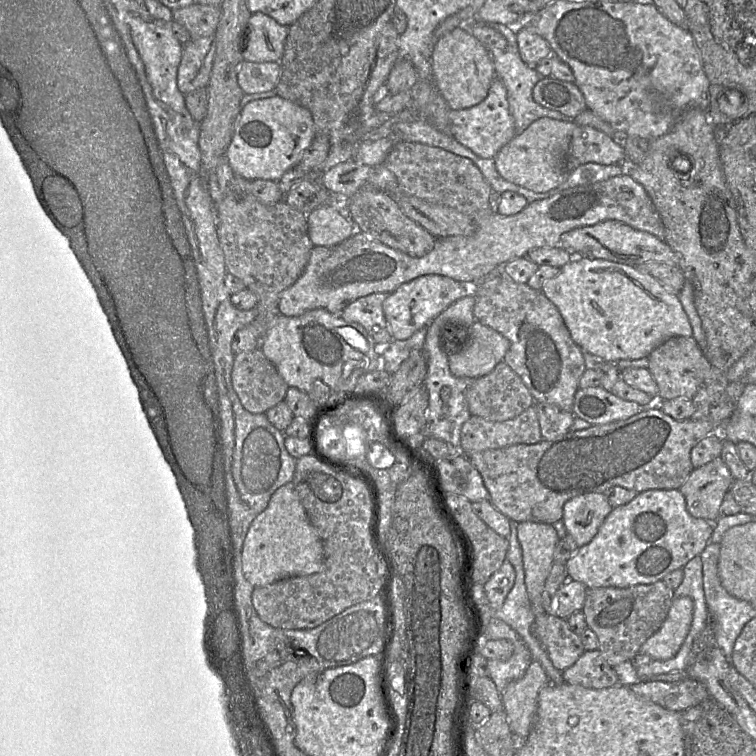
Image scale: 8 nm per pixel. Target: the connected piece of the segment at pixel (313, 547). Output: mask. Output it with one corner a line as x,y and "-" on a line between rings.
293,483
283,485
249,527
242,551
244,576
254,587
263,587
285,578
318,573
323,569
323,559
322,541

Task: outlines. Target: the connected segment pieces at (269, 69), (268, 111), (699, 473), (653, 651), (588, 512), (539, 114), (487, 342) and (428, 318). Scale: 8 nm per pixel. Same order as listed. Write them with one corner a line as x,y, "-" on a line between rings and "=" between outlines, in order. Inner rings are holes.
244,60
237,73
240,88
246,94
273,90
280,78
279,62
250,62
=
280,96
253,100
241,109
226,160
236,175
249,181
279,181
298,164
316,135
314,121
307,108
=
718,457
692,469
679,491
685,498
687,511
695,518
716,521
724,495
733,483
733,477
=
690,597
674,598
661,627
640,647
639,653
654,660
674,657
685,641
693,621
694,604
=
604,493
579,495
565,503
562,521
567,534
582,547
592,540
612,510
=
492,23
488,25
499,31
507,40
507,46
504,50
492,49
489,50
489,53
493,60
496,78
503,82
507,90
507,100
510,113
514,119
516,135
522,133
530,124
540,118
551,118
562,121
573,120
558,111
545,108
534,101
533,88
543,76
541,76
535,68
528,66
522,60
517,44
517,33
513,33
507,25
504,24
=
477,320
468,329
467,344
458,352
449,354
451,373
458,378
481,378
491,373
503,361
510,342
496,330
481,324
=
441,275
420,276
402,284
388,294
383,302
383,312
393,340
406,340
430,323
457,300
474,295
474,285
462,283

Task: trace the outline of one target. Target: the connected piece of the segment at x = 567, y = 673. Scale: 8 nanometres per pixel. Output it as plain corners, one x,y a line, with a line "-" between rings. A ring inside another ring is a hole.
585,651
569,668
562,671
565,683
588,689
604,689
619,684
618,677
601,652

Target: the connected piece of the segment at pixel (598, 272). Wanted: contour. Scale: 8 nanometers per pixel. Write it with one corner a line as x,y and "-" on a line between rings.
574,257
559,273
545,281
542,293
557,307
572,340
582,349
606,363
647,358
661,343
671,337
692,337
692,328
678,294
635,267
604,259

